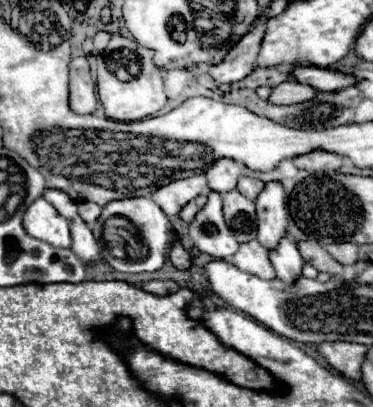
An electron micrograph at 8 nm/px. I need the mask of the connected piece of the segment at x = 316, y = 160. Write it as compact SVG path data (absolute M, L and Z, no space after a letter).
M316 149L316 151L310 151L310 153L298 155L292 161L298 169L306 169L310 173L332 173L342 165L344 157L338 155L338 153Z

